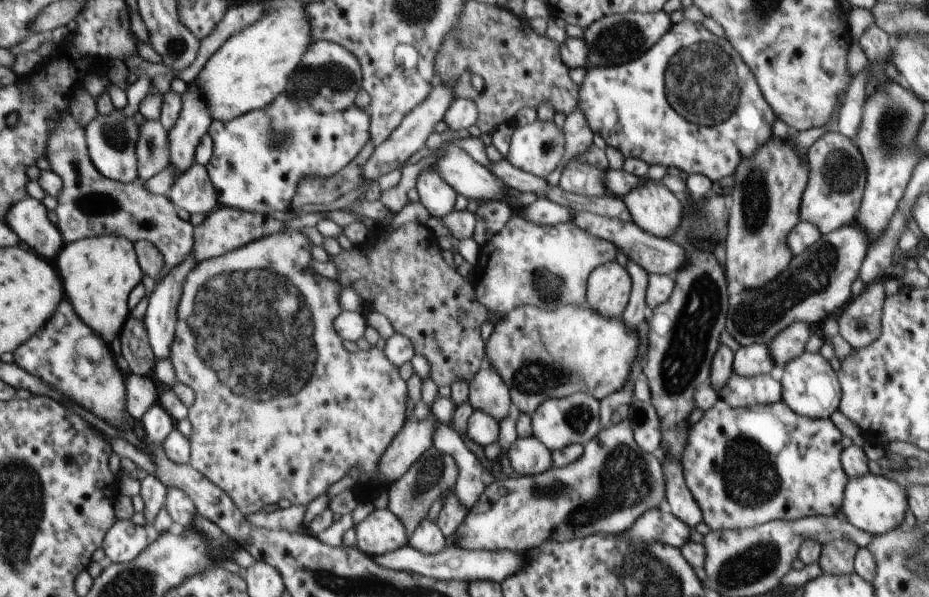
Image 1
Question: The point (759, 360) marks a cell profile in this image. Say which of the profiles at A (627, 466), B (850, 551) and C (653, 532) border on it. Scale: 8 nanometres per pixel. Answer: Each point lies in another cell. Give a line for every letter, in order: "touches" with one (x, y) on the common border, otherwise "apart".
A: apart
B: apart
C: apart

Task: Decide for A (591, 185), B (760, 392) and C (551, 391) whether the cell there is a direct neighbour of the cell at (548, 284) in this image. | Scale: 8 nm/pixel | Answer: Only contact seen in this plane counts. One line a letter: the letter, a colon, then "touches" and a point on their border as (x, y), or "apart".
A: apart
B: apart
C: touches (545, 308)

